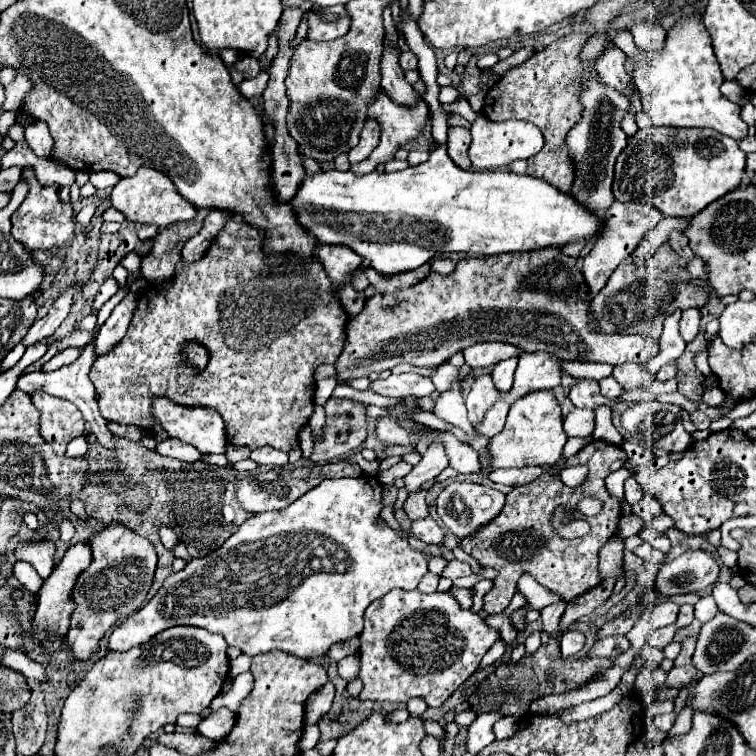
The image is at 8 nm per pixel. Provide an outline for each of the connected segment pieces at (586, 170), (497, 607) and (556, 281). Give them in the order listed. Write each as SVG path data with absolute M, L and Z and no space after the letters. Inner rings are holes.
M593 74L591 80L585 84L585 90L581 92L581 102L585 106L583 118L567 134L567 146L575 160L575 184L571 188L571 194L575 196L577 202L585 204L589 210L603 214L615 202L611 192L613 166L615 166L615 158L621 154L621 150L627 144L625 132L621 130L619 124L627 114L631 102L623 94L605 86L597 74Z
M593 440L591 444L587 444L583 450L579 450L575 456L567 460L567 466L577 466L577 464L589 466L589 476L581 486L569 488L559 480L559 476L545 472L539 478L535 478L531 484L515 486L507 494L507 502L501 514L495 520L491 520L485 528L481 528L475 536L461 540L461 548L469 556L473 556L481 566L491 566L499 570L499 576L493 580L491 592L485 596L483 610L487 614L499 614L509 606L513 594L517 592L517 580L525 572L529 572L547 590L559 594L565 602L571 602L577 596L601 584L603 578L597 568L599 548L617 532L621 520L621 502L607 492L605 478L611 472L623 468L625 462L627 462L627 454L619 446ZM585 496L595 496L603 500L601 514L589 518L589 526L591 526L589 534L575 540L565 540L557 536L551 524L553 510L561 504L567 508L575 508L575 504Z
M557 248L497 254L487 258L463 258L457 262L453 274L443 276L431 272L421 284L393 294L375 294L365 302L361 314L347 324L347 342L335 362L337 378L353 380L369 376L373 372L389 372L395 364L409 362L413 366L439 366L453 354L461 352L469 344L499 340L515 344L527 352L549 352L561 360L583 362L647 362L659 352L659 346L639 334L599 334L589 326L589 292L585 278L577 266L577 260L565 256Z

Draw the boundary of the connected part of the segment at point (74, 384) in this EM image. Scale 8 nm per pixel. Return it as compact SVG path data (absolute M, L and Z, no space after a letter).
M87 344L87 346L83 348L81 356L79 356L73 364L63 366L63 368L53 370L53 372L43 372L43 370L41 370L41 372L25 374L25 376L21 376L21 378L17 380L15 390L21 390L21 392L25 392L25 394L33 394L35 390L45 390L45 392L49 392L51 396L65 398L65 400L73 402L73 404L83 412L83 416L85 416L85 420L87 420L87 424L89 424L93 436L95 436L105 448L115 450L113 434L109 432L109 428L107 428L107 420L101 416L101 412L99 412L99 408L97 408L95 388L93 388L93 384L91 384L91 380L89 380L89 370L91 370L91 364L93 364L93 362L95 362L95 344Z

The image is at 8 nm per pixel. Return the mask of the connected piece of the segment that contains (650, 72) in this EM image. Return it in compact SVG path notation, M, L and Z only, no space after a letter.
M699 16L681 18L669 32L663 52L649 54L649 68L635 72L635 86L640 93L642 111L651 118L653 126L693 126L693 128L713 128L733 140L743 140L747 136L747 124L739 118L741 106L729 102L719 86L723 84L721 68L713 54L711 38Z

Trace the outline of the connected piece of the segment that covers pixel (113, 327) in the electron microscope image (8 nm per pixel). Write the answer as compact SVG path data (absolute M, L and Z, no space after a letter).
M129 292L113 310L113 314L109 316L109 320L103 324L103 328L99 330L99 336L95 338L97 344L97 356L109 352L117 342L121 342L121 336L125 336L127 332L127 324L131 322L131 312L135 310L135 292Z

